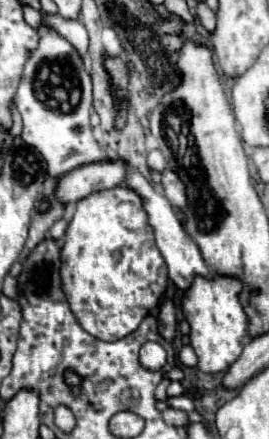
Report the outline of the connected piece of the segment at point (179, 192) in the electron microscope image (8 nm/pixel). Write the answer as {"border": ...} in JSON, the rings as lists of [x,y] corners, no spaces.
{"border":[[[167,169],[167,171],[163,173],[161,189],[163,189],[163,195],[169,199],[169,203],[171,203],[175,209],[185,209],[185,205],[187,205],[185,183],[179,179],[179,175],[177,175],[175,171]]]}

